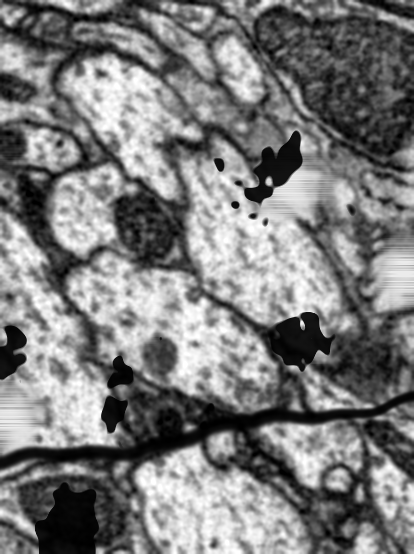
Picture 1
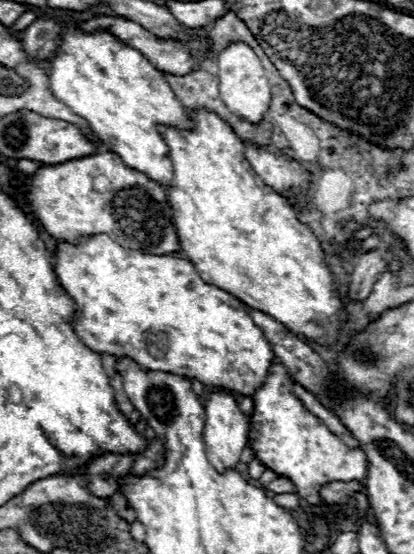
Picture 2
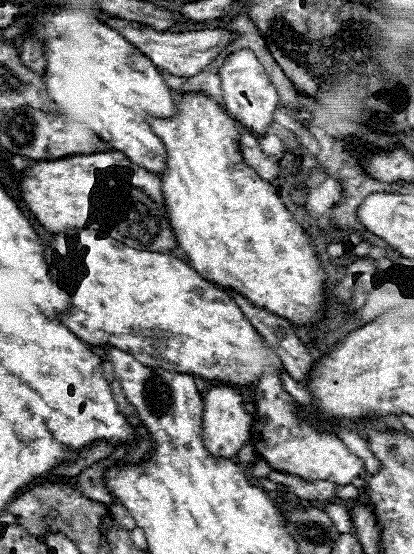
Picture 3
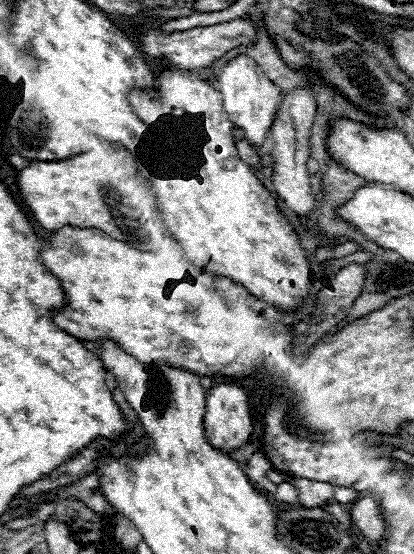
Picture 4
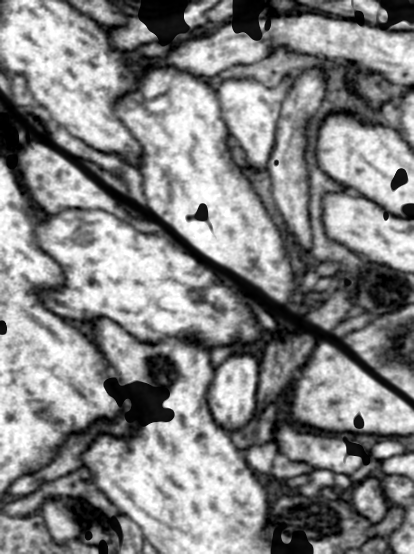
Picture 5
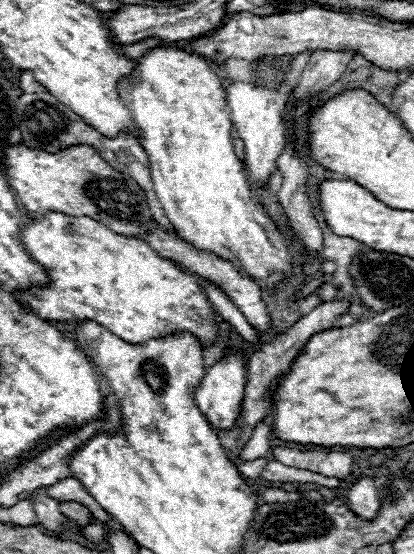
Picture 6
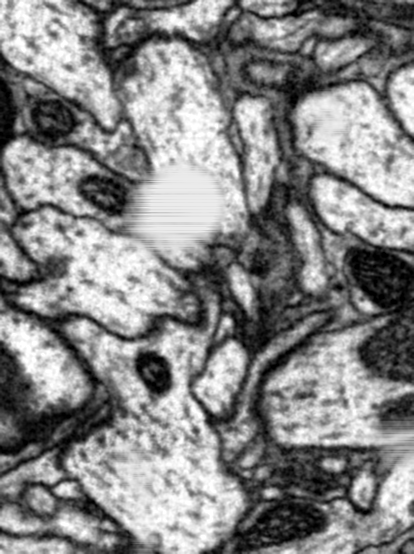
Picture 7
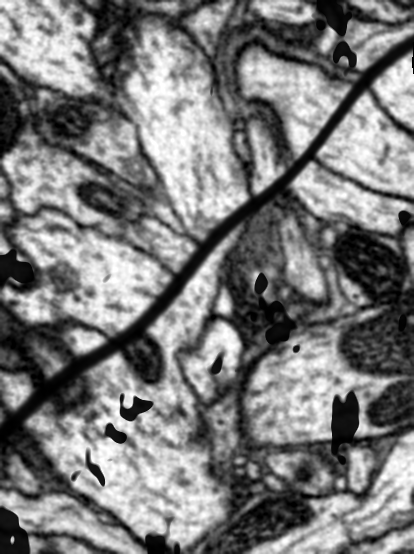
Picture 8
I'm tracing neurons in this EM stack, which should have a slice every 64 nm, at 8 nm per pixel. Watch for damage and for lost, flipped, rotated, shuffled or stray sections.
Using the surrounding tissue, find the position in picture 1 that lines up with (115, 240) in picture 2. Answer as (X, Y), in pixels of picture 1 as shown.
(117, 249)

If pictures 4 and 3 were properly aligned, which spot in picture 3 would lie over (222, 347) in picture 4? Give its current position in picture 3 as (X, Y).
(218, 343)

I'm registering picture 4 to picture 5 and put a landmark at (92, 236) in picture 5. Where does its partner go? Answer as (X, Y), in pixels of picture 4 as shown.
(88, 249)

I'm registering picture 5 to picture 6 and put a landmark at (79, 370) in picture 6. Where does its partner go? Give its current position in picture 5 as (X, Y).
(85, 363)

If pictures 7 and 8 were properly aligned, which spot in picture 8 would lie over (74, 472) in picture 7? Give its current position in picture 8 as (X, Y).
(65, 461)

